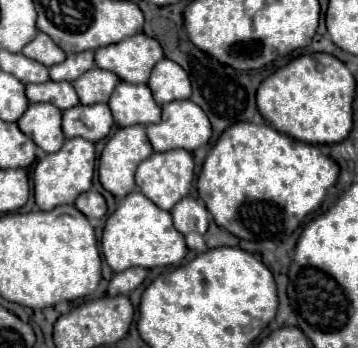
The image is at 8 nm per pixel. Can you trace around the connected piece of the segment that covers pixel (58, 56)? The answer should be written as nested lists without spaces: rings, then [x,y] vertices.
[[[37,32],[35,40],[31,40],[31,42],[23,48],[23,54],[25,54],[27,58],[33,58],[33,60],[45,64],[47,68],[65,60],[65,52],[63,52],[53,40],[49,40],[49,36],[45,36],[43,32]]]

